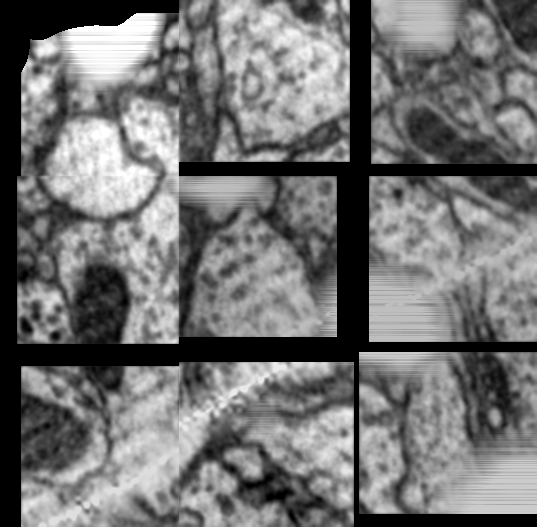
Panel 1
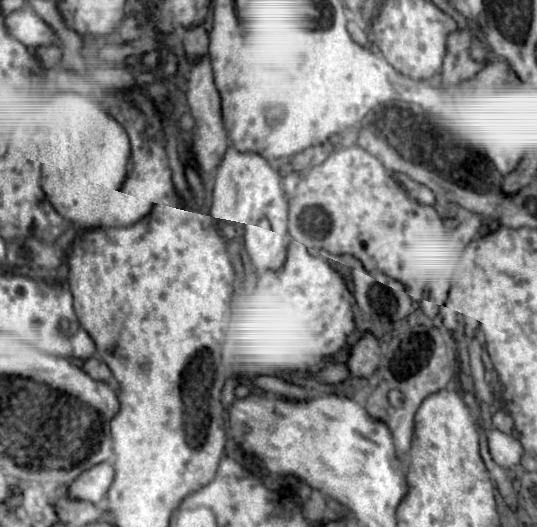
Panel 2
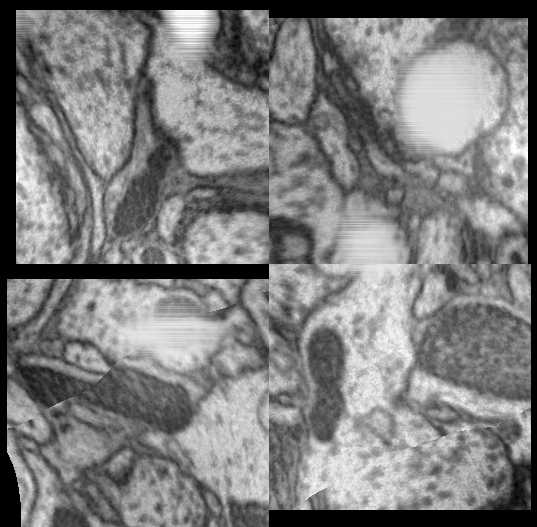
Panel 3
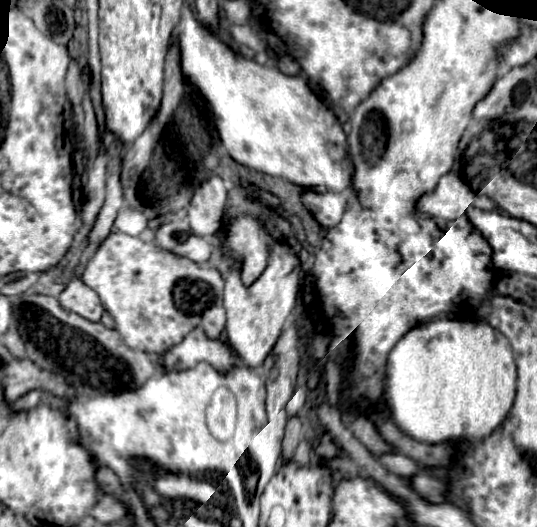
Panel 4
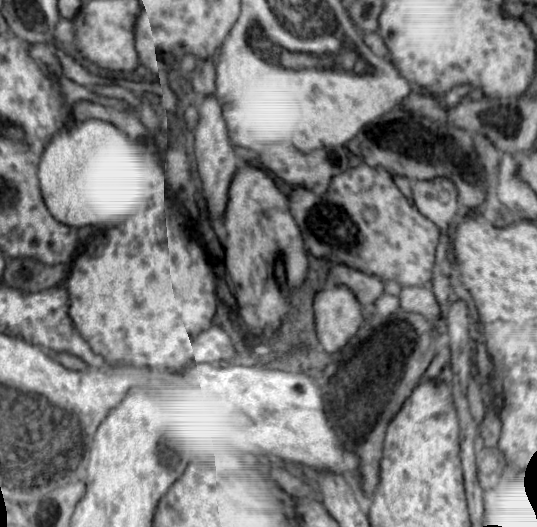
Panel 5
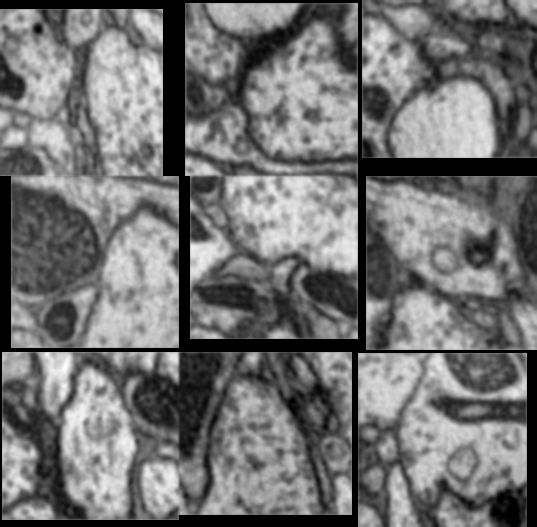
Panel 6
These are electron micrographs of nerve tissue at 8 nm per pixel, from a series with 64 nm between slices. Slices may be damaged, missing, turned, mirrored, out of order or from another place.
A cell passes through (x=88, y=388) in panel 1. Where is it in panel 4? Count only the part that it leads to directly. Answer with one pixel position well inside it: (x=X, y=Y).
(x=481, y=201)

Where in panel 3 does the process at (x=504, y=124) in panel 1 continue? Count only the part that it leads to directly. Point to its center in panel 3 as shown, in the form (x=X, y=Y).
(x=13, y=403)

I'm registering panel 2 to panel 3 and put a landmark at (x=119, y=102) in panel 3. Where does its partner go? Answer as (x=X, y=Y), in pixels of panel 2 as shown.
(x=424, y=463)

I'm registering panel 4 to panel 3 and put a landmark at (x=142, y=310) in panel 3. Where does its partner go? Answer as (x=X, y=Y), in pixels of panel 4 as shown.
(x=159, y=282)

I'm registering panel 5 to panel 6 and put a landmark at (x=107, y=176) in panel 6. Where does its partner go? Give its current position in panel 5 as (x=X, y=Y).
(x=95, y=371)

